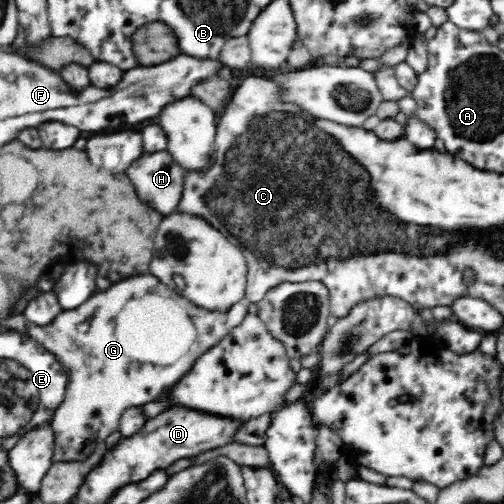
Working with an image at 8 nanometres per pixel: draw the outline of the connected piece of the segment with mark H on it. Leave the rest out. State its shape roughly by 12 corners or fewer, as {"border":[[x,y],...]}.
{"border":[[168,150],[143,153],[125,171],[140,200],[163,217],[184,196]]}

